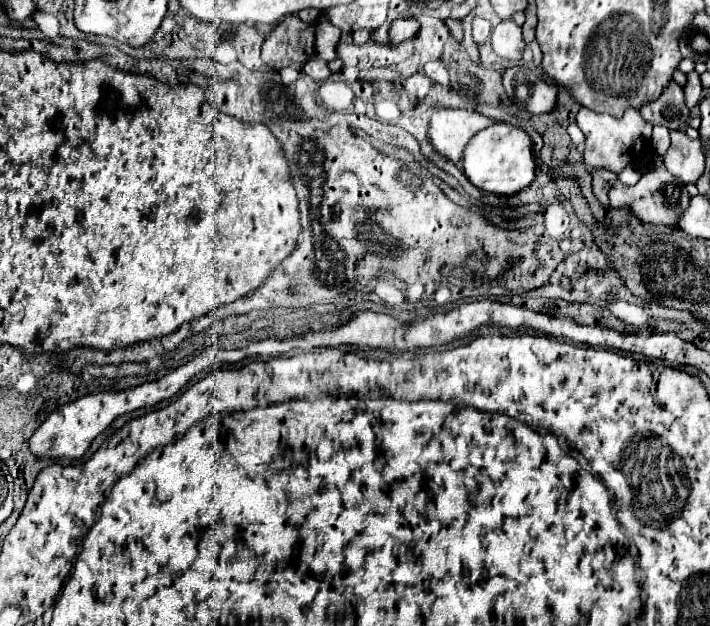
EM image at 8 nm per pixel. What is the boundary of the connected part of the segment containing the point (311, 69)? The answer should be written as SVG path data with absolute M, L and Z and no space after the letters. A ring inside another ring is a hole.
M311 58L305 66L303 66L303 72L309 76L309 78L313 78L313 80L317 80L317 82L323 82L323 80L327 80L329 78L329 68L327 68L327 62L325 60L321 60L321 58Z

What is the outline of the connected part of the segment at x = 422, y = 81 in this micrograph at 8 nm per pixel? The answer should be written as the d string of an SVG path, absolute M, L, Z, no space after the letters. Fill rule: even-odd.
M413 74L411 78L405 78L405 80L403 80L405 92L407 92L411 98L415 98L415 100L423 100L423 98L429 94L431 86L433 86L433 82L431 82L427 76L423 76L423 74Z

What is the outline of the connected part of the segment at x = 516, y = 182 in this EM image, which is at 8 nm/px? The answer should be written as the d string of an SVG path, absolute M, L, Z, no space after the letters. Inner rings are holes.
M495 122L471 138L463 154L463 170L471 184L479 190L497 196L513 196L531 186L535 180L533 142L521 128L505 122Z

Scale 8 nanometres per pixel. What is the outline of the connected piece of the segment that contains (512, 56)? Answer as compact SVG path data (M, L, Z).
M503 20L499 26L495 26L491 42L493 52L505 60L521 60L521 54L527 46L523 40L523 28L513 20Z

